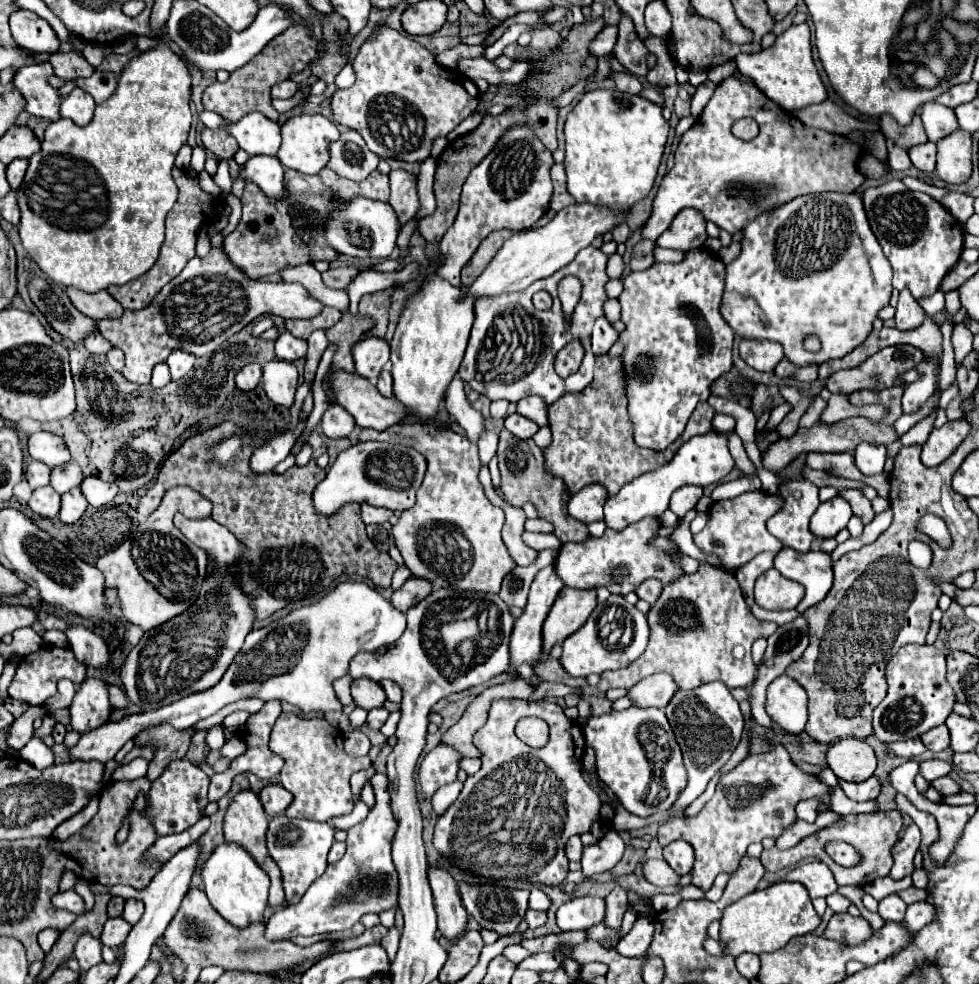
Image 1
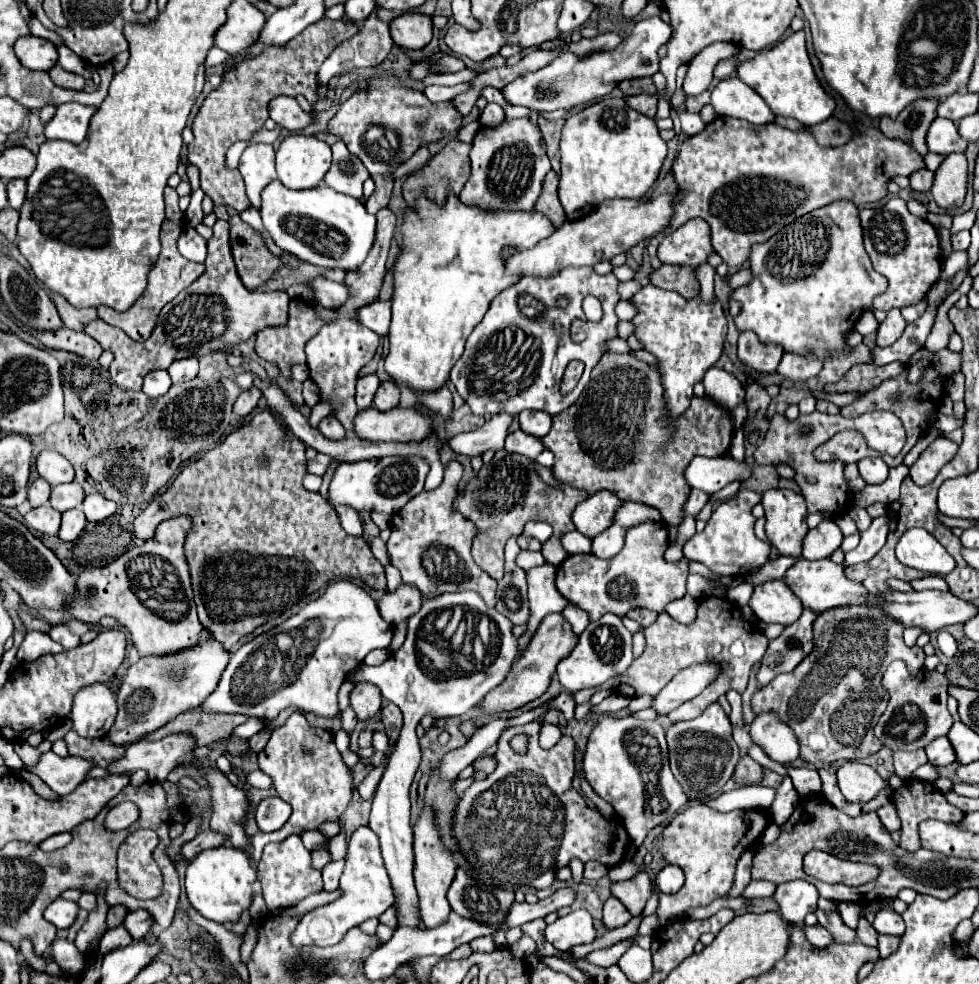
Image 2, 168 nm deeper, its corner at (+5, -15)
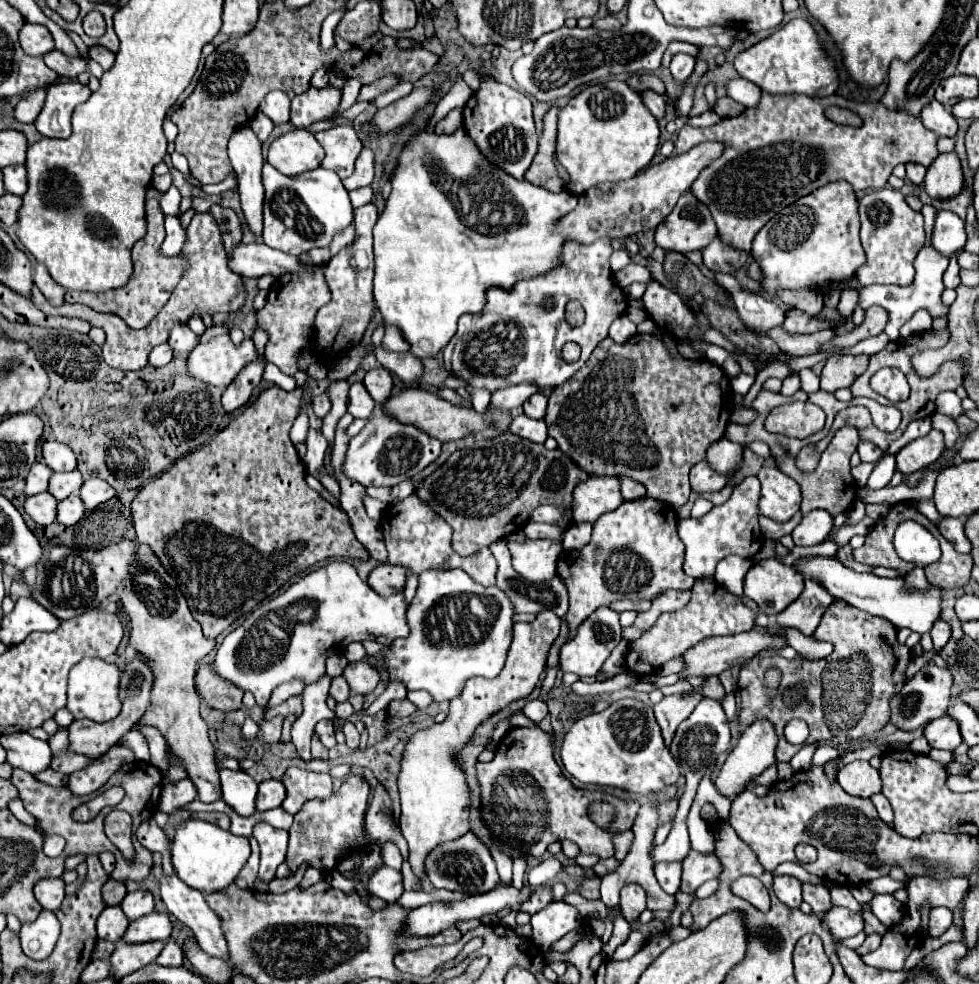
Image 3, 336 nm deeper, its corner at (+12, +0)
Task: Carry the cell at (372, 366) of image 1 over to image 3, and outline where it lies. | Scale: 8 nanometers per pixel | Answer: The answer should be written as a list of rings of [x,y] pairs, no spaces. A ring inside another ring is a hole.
[[[360,381],[352,383],[350,395],[348,395],[348,413],[352,413],[356,419],[366,419],[374,413],[374,407],[376,407],[376,403],[366,393],[364,385]]]

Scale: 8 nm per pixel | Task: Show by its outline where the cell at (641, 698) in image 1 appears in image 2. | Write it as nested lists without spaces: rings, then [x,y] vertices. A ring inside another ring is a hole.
[[[713,662],[693,664],[685,670],[681,670],[657,696],[653,702],[653,708],[659,712],[659,716],[665,716],[673,708],[681,706],[683,702],[695,698],[701,694],[717,676],[721,674],[721,666]]]

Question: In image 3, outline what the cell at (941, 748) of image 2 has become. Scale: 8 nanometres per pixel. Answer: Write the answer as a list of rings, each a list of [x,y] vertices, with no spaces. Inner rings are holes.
[[[948,715],[928,723],[924,729],[924,737],[930,743],[930,747],[946,749],[946,751],[954,751],[962,743],[958,723]]]

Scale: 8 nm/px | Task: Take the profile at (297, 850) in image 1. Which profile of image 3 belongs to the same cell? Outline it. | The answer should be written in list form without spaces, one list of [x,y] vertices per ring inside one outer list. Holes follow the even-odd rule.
[[[258,823],[254,827],[254,837],[260,843],[260,873],[258,877],[264,883],[270,883],[276,875],[280,863],[286,861],[288,851],[288,831],[276,829],[268,823]]]

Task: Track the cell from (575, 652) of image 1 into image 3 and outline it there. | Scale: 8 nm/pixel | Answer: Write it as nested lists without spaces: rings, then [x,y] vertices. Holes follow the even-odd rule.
[[[610,607],[596,609],[588,619],[582,621],[580,629],[576,629],[576,637],[562,645],[560,649],[560,669],[564,673],[576,673],[578,677],[592,677],[600,671],[612,649],[622,639],[622,627],[618,623],[618,613]]]

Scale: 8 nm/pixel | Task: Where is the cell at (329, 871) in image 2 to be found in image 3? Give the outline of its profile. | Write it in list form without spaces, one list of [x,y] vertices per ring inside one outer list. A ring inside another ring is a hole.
[[[308,869],[306,873],[304,873],[304,879],[300,881],[300,887],[310,887],[310,885],[314,885],[316,881],[320,881],[320,879],[326,879],[326,873],[320,873],[318,869]]]

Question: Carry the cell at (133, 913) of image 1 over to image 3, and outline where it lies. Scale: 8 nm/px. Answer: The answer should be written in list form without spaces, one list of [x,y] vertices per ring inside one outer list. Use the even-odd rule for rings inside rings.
[[[134,891],[124,897],[120,907],[130,921],[136,921],[154,911],[154,897],[150,891]]]

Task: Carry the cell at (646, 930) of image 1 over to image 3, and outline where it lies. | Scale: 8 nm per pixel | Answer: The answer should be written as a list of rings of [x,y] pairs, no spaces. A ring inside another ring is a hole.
[[[630,931],[630,937],[614,951],[612,959],[630,959],[644,943],[644,935],[640,931]]]

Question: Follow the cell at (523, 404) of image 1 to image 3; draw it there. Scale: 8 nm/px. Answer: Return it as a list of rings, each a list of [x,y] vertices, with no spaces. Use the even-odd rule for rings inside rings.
[[[534,393],[534,395],[528,397],[528,401],[524,403],[524,413],[526,413],[530,419],[544,419],[546,403],[548,403],[548,397],[546,397],[544,393]]]

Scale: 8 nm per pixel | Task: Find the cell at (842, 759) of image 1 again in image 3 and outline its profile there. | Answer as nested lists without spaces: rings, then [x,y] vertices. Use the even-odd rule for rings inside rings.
[[[852,761],[838,771],[840,787],[858,797],[870,797],[880,791],[882,781],[878,769],[874,769],[868,761]]]

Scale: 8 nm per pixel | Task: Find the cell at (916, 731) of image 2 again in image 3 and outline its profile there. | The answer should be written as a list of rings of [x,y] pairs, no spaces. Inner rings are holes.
[[[934,663],[924,665],[912,679],[904,683],[900,693],[890,699],[890,723],[902,731],[914,731],[942,717],[950,705],[950,685],[952,673],[948,669],[940,669]]]

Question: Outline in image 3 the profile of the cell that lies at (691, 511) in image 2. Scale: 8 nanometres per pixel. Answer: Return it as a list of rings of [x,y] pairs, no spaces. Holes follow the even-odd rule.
[[[700,461],[690,471],[690,487],[694,493],[708,493],[708,491],[720,491],[726,485],[726,477],[720,477],[714,473],[706,461]]]

